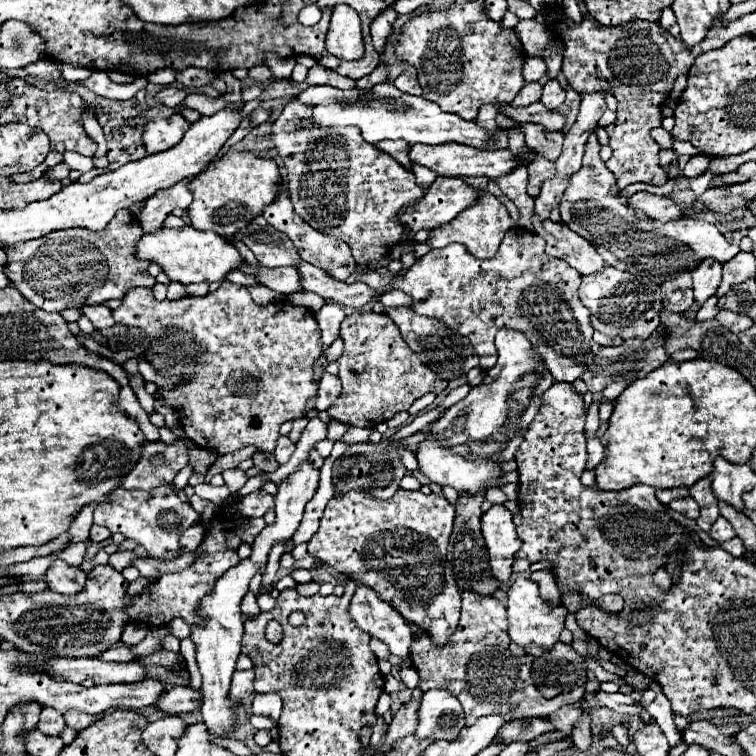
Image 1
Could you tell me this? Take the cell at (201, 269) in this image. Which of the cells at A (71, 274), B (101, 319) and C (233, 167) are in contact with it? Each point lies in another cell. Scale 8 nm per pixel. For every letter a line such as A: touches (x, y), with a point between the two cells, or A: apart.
A: touches (137, 254)
B: apart
C: touches (206, 230)

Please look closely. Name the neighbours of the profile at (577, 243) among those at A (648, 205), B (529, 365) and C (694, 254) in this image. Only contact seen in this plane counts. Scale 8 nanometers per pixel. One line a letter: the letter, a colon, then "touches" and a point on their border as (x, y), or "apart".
A: apart
B: apart
C: touches (586, 239)

